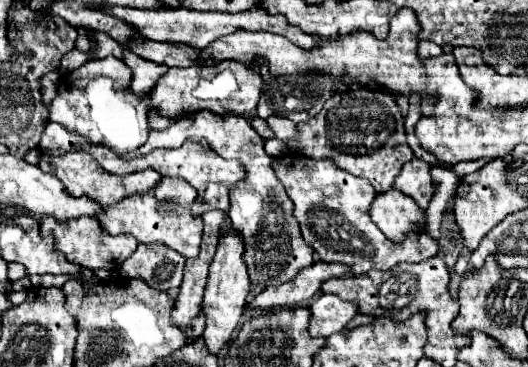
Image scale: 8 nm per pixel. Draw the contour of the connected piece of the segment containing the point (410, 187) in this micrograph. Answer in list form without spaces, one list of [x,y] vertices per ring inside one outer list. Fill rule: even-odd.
[[[412,159],[410,163],[406,163],[402,167],[400,175],[396,177],[394,187],[400,189],[402,193],[410,195],[416,201],[416,205],[420,205],[420,209],[426,209],[432,199],[430,165],[426,161]]]

